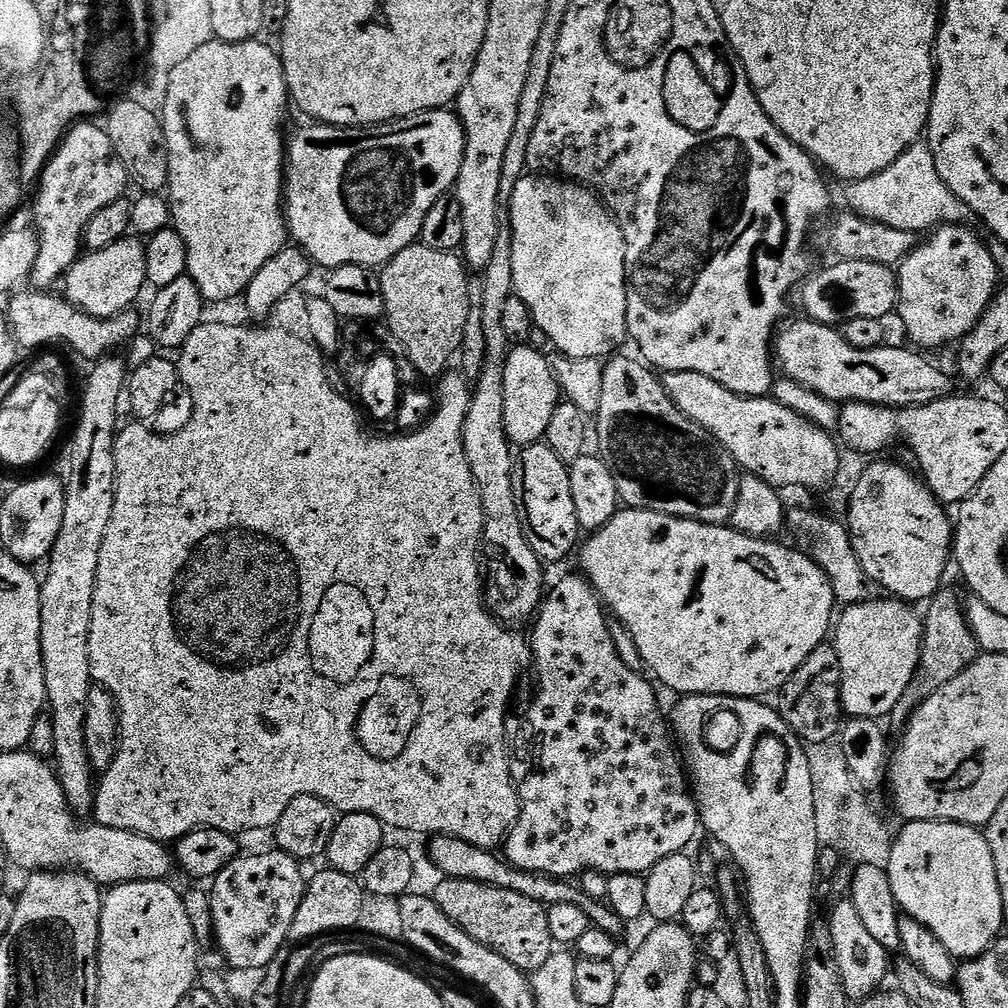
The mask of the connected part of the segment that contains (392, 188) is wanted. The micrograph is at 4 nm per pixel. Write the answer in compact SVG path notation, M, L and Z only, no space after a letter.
M435 108L433 112L419 112L413 116L407 116L401 120L392 120L389 124L373 124L370 128L339 128L333 124L317 124L315 122L305 123L305 128L300 128L296 133L291 133L290 141L286 146L286 219L288 221L288 231L291 239L294 241L295 247L300 248L308 256L309 261L313 265L321 264L324 270L331 270L334 268L341 268L347 264L357 264L363 268L370 268L373 270L379 269L381 266L393 260L402 250L406 250L411 244L417 243L420 240L420 231L426 222L426 214L430 214L430 206L434 206L434 202L438 202L438 198L449 195L456 187L456 179L462 170L462 162L464 161L464 127L460 121L459 115L455 111L445 110L443 108Z

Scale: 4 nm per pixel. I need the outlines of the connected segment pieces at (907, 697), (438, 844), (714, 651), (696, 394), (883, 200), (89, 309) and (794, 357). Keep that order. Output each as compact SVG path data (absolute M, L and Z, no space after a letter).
M948 586L941 587L940 591L927 603L922 614L922 623L924 626L924 637L920 647L920 657L918 666L914 670L914 678L910 678L910 686L906 686L898 706L894 706L890 717L890 723L897 730L903 729L908 719L916 713L918 706L930 698L930 694L935 694L946 686L946 682L958 678L966 666L970 666L977 658L982 655L978 642L968 625L968 615L964 613L964 604L954 593L948 589Z
M452 836L433 837L430 841L430 858L433 864L445 877L458 879L471 879L494 887L500 887L512 892L518 892L545 907L558 905L559 903L573 903L574 906L583 908L586 916L592 924L606 934L617 940L623 939L628 928L627 921L619 918L605 901L590 898L588 894L579 888L577 883L563 877L542 875L538 872L522 871L508 863L501 855L486 848L474 847L472 843L462 842Z
M629 508L617 511L606 526L591 533L579 549L579 571L593 585L601 601L610 609L611 615L625 624L638 646L638 652L644 659L644 667L652 671L662 683L684 696L743 696L745 698L764 698L767 692L779 693L784 683L818 650L818 646L829 639L834 628L834 613L838 605L834 590L821 570L809 556L795 547L775 544L772 538L747 536L737 532L731 526L722 524L704 524L700 520L685 520L683 516L667 516L661 512L651 512L645 508Z
M666 372L663 373L662 383L666 394L670 394L678 410L682 410L686 418L698 422L698 426L705 428L735 458L737 465L745 473L761 476L763 480L775 484L780 490L824 488L835 478L836 471L840 468L840 452L836 449L837 441L835 439L832 441L828 437L831 435L825 429L802 418L802 414L794 414L794 410L782 406L771 398L749 398L734 394L726 390L726 386L714 382L714 378L697 372Z
M924 142L911 144L886 170L870 178L853 180L847 188L847 207L851 211L894 230L928 234L945 224L964 224L970 216L966 202L959 200L954 190L942 182L942 174L938 174L938 166L934 166L934 154Z
M125 238L106 246L106 250L81 255L76 265L64 275L62 292L75 308L82 309L94 318L110 318L129 311L148 284L146 274L145 241L140 238Z
M803 318L787 324L777 333L774 354L789 379L822 394L837 404L880 404L893 408L926 405L953 395L957 379L948 376L923 353L890 344L871 350L858 350L846 342L843 333L833 325Z

